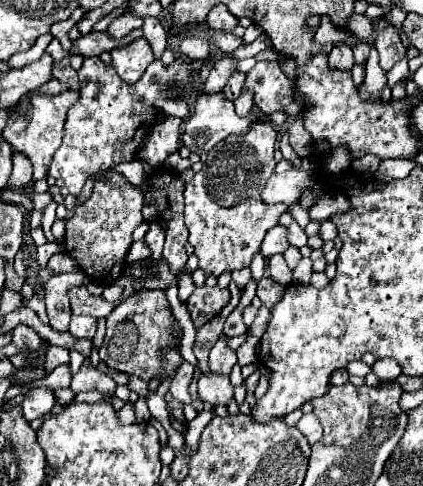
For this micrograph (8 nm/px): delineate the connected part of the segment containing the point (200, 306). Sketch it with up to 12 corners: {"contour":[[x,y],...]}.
{"contour":[[217,285],[195,287],[187,299],[195,329],[217,317],[231,299]]}

